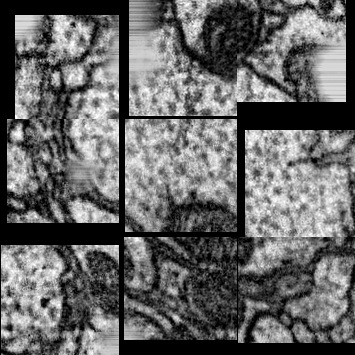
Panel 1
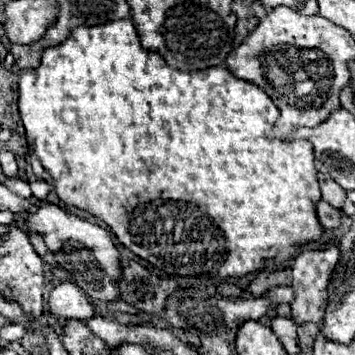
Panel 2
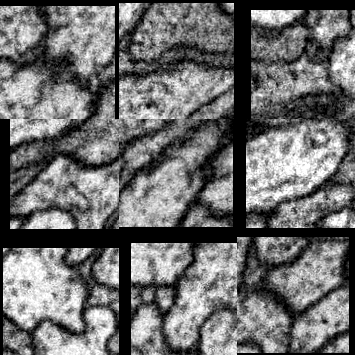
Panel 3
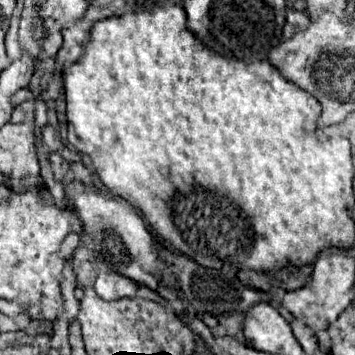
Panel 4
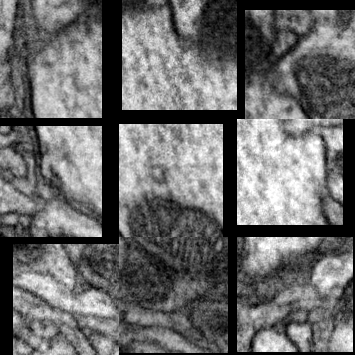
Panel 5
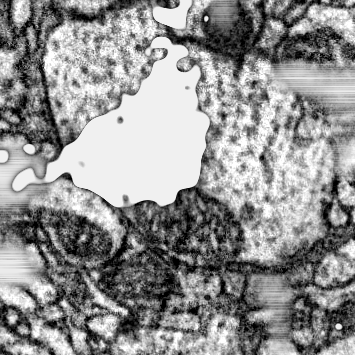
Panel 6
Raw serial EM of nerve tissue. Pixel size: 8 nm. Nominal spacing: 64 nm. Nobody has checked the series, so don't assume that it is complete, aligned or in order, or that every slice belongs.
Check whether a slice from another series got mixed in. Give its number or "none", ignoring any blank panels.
3

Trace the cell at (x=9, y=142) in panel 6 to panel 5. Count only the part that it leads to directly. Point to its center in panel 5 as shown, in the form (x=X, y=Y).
(x=10, y=158)

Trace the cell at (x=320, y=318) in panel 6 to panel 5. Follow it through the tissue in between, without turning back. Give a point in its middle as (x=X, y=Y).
(x=322, y=330)

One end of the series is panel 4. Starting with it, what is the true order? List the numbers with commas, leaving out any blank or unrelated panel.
4, 1, 2, 5, 6

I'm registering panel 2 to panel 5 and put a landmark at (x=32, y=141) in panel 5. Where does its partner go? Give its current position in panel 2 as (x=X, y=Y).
(x=21, y=138)

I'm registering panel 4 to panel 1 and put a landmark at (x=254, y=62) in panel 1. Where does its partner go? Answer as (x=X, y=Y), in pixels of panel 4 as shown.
(x=277, y=59)

